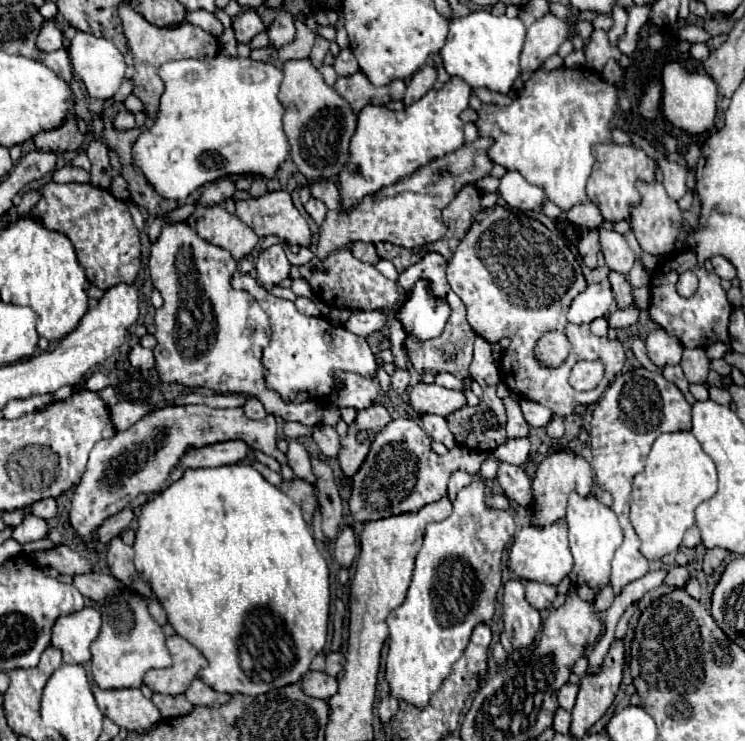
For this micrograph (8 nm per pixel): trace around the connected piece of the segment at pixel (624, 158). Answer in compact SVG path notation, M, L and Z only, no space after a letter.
M596 144L594 146L596 164L586 184L586 194L590 202L600 208L600 214L608 222L620 222L630 218L630 208L640 204L640 194L636 190L636 180L654 182L656 162L636 146L618 146L618 144Z

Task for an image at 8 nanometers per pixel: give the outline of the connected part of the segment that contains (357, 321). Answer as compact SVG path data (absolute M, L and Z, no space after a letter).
M358 310L348 318L344 328L358 334L358 336L368 336L372 332L382 330L384 324L386 324L386 318L388 318L388 314L382 312L382 310L372 310L372 312Z

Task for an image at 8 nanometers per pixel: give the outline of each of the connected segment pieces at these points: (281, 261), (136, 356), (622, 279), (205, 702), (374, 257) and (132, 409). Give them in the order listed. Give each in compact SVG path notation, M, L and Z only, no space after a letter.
M280 244L270 246L268 250L260 252L256 260L256 270L258 270L258 280L266 286L272 288L280 284L284 278L290 274L290 262L286 258L286 252Z
M134 346L132 350L130 350L130 354L128 354L128 360L130 360L130 364L135 369L141 369L141 371L146 370L146 366L150 366L150 368L154 368L154 354L152 354L152 350L146 350L144 346Z
M610 272L608 280L610 280L610 286L612 286L612 292L614 292L618 308L624 310L624 308L632 306L632 288L630 288L626 276L618 274L618 272Z
M196 678L184 694L186 694L186 698L188 698L194 706L210 706L210 708L218 708L218 706L230 702L230 698L232 698L230 694L222 694L222 692L212 690L212 688L206 686L200 678Z
M354 242L354 246L352 246L352 254L354 254L358 260L368 262L368 264L372 264L372 266L376 266L378 260L380 260L378 254L376 254L374 244L368 244L368 242Z
M118 402L110 408L112 424L114 424L116 430L126 430L150 410L152 408L148 408L148 406L140 406L140 404L132 404L132 402Z

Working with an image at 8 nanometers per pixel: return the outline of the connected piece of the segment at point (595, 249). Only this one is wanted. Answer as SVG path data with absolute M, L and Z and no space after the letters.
M588 230L584 234L584 238L578 244L578 252L580 252L580 256L588 268L596 268L596 256L600 252L600 240L598 240L596 230Z

